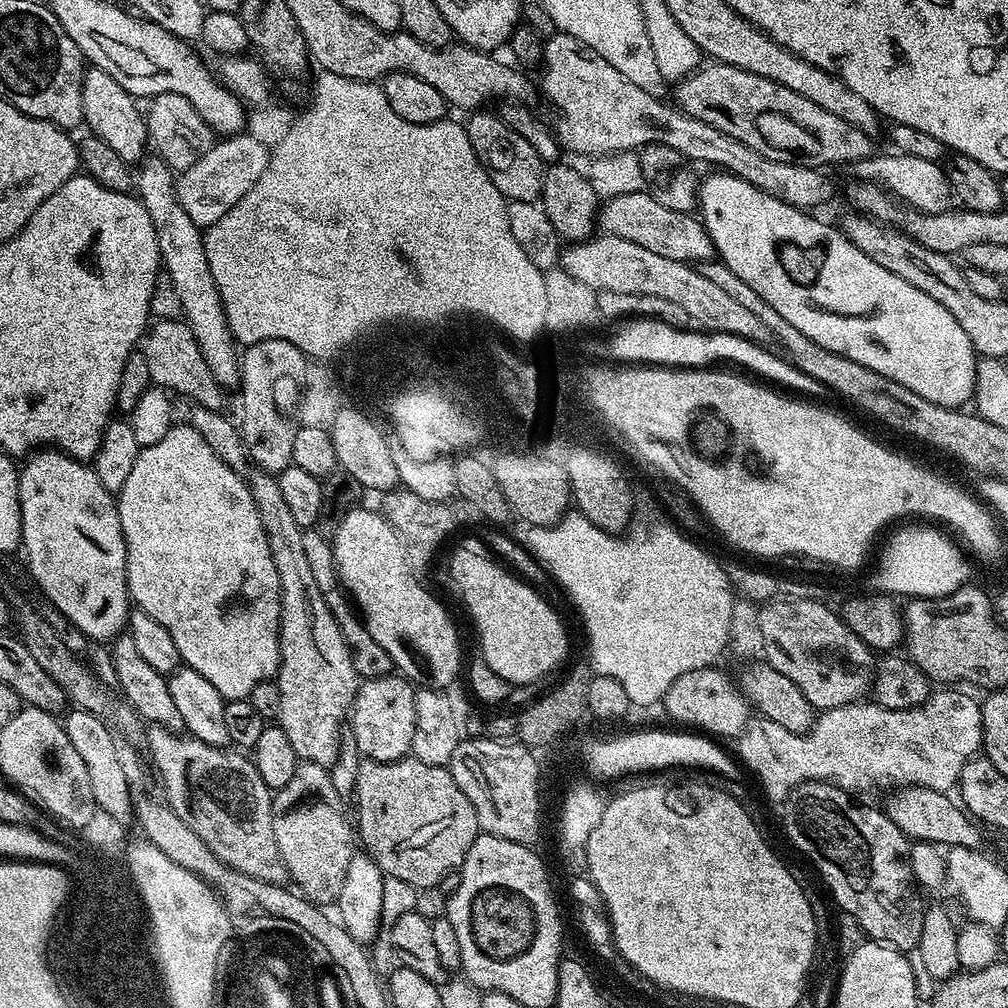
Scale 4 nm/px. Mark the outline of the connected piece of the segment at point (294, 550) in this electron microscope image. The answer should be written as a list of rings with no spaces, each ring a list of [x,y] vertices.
[[[252,471],[246,476],[248,489],[258,506],[258,518],[262,518],[262,530],[266,530],[266,542],[270,542],[270,554],[280,583],[280,669],[274,677],[281,694],[278,725],[290,738],[300,762],[331,769],[340,753],[340,727],[343,724],[345,727],[346,717],[356,700],[358,677],[346,638],[342,638],[342,630],[334,614],[330,614],[322,590],[314,583],[302,543],[305,529],[294,522],[282,498],[282,490],[278,490],[276,476]]]

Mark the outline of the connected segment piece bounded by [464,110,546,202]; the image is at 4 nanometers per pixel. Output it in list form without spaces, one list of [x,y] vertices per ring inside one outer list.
[[[478,110],[471,113],[469,120],[465,121],[465,128],[467,130],[467,137],[470,138],[470,144],[475,150],[476,156],[483,161],[485,168],[488,171],[488,176],[494,182],[499,192],[508,201],[537,201],[540,196],[542,182],[544,181],[545,163],[538,158],[533,146],[522,138],[517,131],[511,130],[502,120],[499,115],[495,113],[488,113],[488,110]]]

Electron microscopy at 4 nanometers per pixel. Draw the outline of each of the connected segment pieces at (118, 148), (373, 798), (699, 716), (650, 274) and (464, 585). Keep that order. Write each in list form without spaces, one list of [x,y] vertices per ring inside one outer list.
[[[89,67],[84,73],[82,82],[82,110],[84,124],[91,135],[106,142],[106,145],[115,150],[127,164],[135,165],[144,159],[150,148],[148,139],[148,122],[142,108],[137,101],[128,95],[106,70]]]
[[[405,758],[395,760],[394,762],[386,762],[385,764],[377,760],[361,763],[354,793],[355,800],[356,816],[354,812],[354,832],[358,837],[359,843],[360,840],[364,843],[364,846],[362,846],[363,851],[381,868],[385,876],[402,878],[402,882],[410,882],[410,886],[414,886],[417,890],[437,886],[442,878],[446,878],[446,874],[459,870],[464,864],[464,859],[470,850],[470,846],[474,846],[477,836],[481,835],[480,823],[474,814],[474,806],[470,806],[470,798],[466,798],[466,794],[462,794],[458,782],[454,782],[451,771],[447,767],[427,765],[415,758]]]
[[[709,666],[690,670],[678,678],[666,690],[662,701],[662,709],[672,720],[677,720],[677,725],[687,726],[692,730],[699,730],[713,737],[732,736],[739,737],[745,726],[750,722],[750,705],[744,693],[740,691],[737,681],[732,680],[720,669],[720,666]]]
[[[596,234],[587,240],[569,243],[561,251],[558,264],[566,274],[585,283],[597,294],[613,292],[667,298],[669,302],[682,306],[692,320],[705,329],[729,332],[757,342],[769,339],[762,318],[758,318],[739,302],[734,302],[734,298],[730,298],[730,294],[723,292],[715,282],[710,282],[710,278],[702,278],[699,267],[683,264],[674,258],[662,258],[662,254],[654,254],[626,238]]]
[[[483,543],[458,545],[452,552],[448,572],[452,575],[453,586],[460,591],[460,596],[472,615],[472,624],[476,627],[477,634],[480,635],[479,655],[495,673],[513,686],[532,684],[563,662],[564,655],[568,652],[568,632],[564,629],[559,614],[536,593],[539,591],[532,584],[513,574],[499,559],[489,555]]]

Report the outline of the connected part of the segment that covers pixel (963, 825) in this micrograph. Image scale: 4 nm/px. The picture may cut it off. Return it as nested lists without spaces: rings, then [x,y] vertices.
[[[911,786],[901,787],[893,792],[896,793],[889,798],[886,811],[889,818],[904,831],[905,836],[916,842],[948,848],[966,846],[979,849],[981,847],[980,843],[984,840],[983,834],[980,833],[981,827],[953,797],[953,801],[951,800],[948,792]]]

